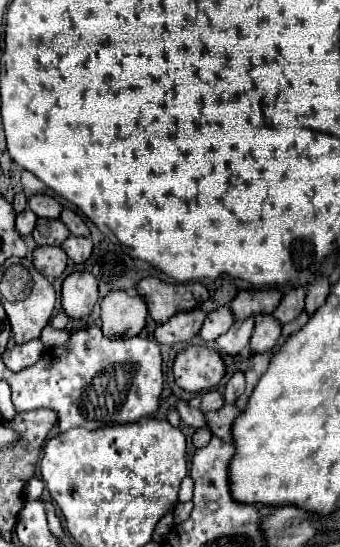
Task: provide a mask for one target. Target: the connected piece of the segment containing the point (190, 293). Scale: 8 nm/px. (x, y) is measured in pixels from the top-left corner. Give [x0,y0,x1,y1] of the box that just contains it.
[138,277,208,323]

